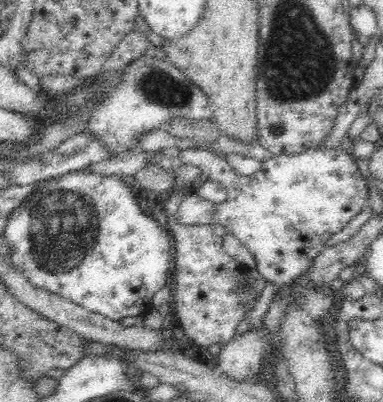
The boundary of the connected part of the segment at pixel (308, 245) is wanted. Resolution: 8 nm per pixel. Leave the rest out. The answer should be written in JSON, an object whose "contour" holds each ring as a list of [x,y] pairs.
{"contour":[[[203,148],[181,150],[182,165],[197,166],[209,174],[209,180],[225,187],[227,201],[218,205],[213,225],[223,225],[249,250],[258,263],[258,272],[265,280],[274,281],[278,289],[286,288],[307,268],[308,263],[323,249],[331,235],[339,232],[351,217],[367,206],[367,181],[364,182],[351,154],[339,149],[311,148],[301,153],[274,155],[261,160],[261,167],[250,177],[239,175],[226,160]]]}

